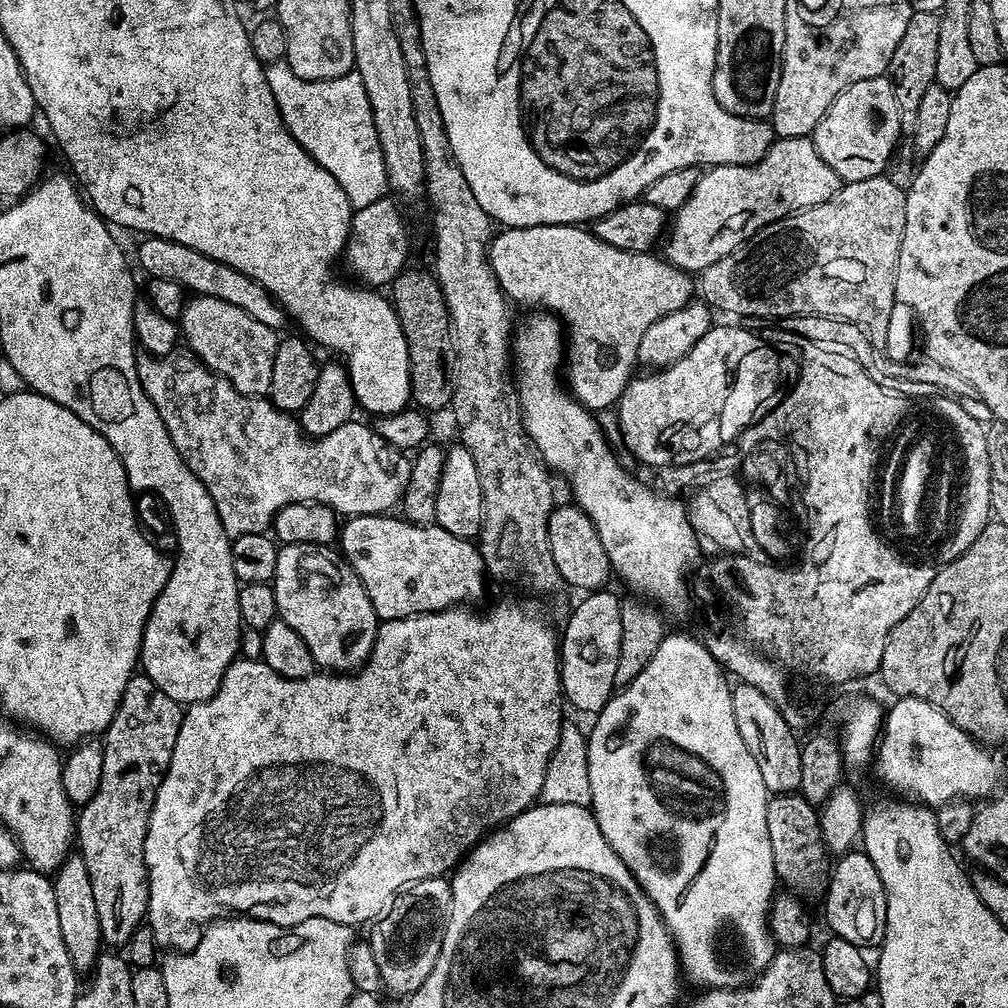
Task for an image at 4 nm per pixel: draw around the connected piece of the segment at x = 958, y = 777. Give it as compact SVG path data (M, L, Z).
M901 696L895 701L893 708L887 709L884 726L880 733L878 747L874 753L874 765L880 780L889 784L896 792L901 792L901 797L911 798L924 806L939 806L949 804L952 800L961 798L988 798L997 791L996 775L1000 768L991 756L987 747L981 746L972 737L967 736L942 710L938 710L930 702L913 696Z

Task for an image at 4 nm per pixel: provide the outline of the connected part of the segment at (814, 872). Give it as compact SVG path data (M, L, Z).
M796 792L769 795L766 830L770 833L770 854L774 854L774 870L779 883L800 898L823 897L830 875L830 853L824 844L817 805Z

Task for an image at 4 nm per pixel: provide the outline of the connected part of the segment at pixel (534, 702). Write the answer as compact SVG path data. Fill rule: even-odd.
M520 599L524 600L500 600L493 608L488 608L485 612L471 612L471 607L468 606L453 606L443 608L441 612L423 612L417 616L385 620L377 627L376 641L372 647L371 654L368 656L368 661L351 674L329 674L327 671L320 670L301 680L291 680L290 678L282 678L282 674L270 670L270 666L264 663L263 659L246 660L237 658L233 660L231 666L226 670L218 690L209 700L190 704L184 708L182 726L178 730L178 742L174 742L174 754L170 758L170 766L158 786L152 813L148 819L146 842L144 843L144 865L148 871L148 914L146 924L147 927L151 928L157 945L161 949L168 948L164 950L171 950L176 954L192 952L196 949L196 941L201 929L209 922L223 917L225 914L252 916L256 920L265 920L271 924L286 926L287 928L294 926L298 922L306 922L306 918L318 918L319 916L330 918L330 922L338 922L339 924L371 925L388 911L388 908L401 890L407 889L413 884L419 884L421 880L429 880L435 876L444 876L451 873L456 865L468 855L470 849L479 844L489 832L499 828L502 824L507 824L518 813L525 812L527 808L533 807L537 803L542 790L542 778L546 778L546 766L560 741L560 726L566 720L566 716L564 716L566 701L560 687L560 653L558 651L557 629L555 632L544 621L544 612L540 609L541 601L539 599Z

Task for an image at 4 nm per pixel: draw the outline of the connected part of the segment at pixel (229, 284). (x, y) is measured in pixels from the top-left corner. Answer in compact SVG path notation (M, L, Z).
M149 236L141 239L140 249L136 252L136 260L140 263L140 268L152 278L170 278L172 282L178 282L189 293L198 296L209 296L210 298L222 298L222 302L230 302L230 306L238 306L238 310L246 310L246 314L250 314L250 318L258 318L258 322L262 322L262 326L273 330L280 330L284 320L286 324L286 313L268 291L258 282L254 282L254 278L248 278L246 274L242 274L242 270L234 270L234 266L226 266L226 262L218 262L214 258L206 258L206 254L198 254L198 250L194 250L190 246L182 246L182 242L174 242L167 240L161 236Z

